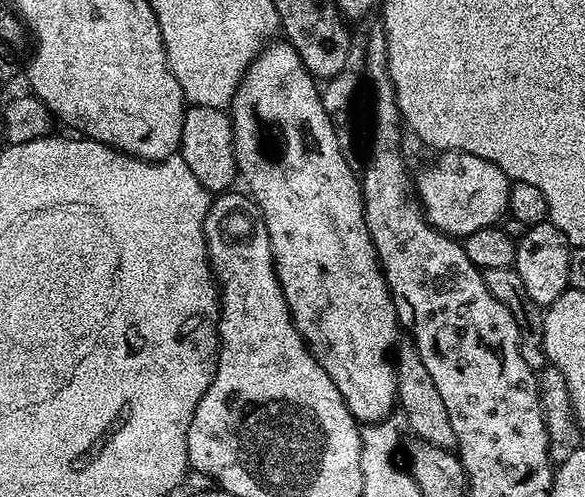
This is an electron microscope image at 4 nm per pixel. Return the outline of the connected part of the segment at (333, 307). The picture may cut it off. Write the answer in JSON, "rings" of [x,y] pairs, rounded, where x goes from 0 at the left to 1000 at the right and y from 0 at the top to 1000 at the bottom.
{"rings":[[[470,78],[450,93],[450,101],[422,139],[412,159],[409,181],[391,213],[395,254],[402,266],[402,310],[409,356],[422,362],[421,378],[426,394],[443,414],[446,433],[453,441],[453,457],[460,465],[460,489],[470,523],[470,551],[477,563],[480,586],[487,594],[487,610],[497,628],[504,664],[518,676],[525,704],[556,738],[556,755],[569,763],[569,779],[583,791],[597,827],[615,851],[646,849],[667,837],[679,815],[675,795],[675,738],[665,724],[677,700],[675,676],[685,670],[682,640],[675,636],[675,612],[668,588],[662,584],[662,563],[655,559],[655,543],[648,539],[648,515],[641,503],[638,481],[627,469],[627,443],[621,431],[621,374],[610,348],[600,342],[593,316],[586,310],[586,292],[579,286],[581,262],[574,260],[568,229],[556,223],[549,179],[540,157],[515,127],[515,111],[487,78]]]}

